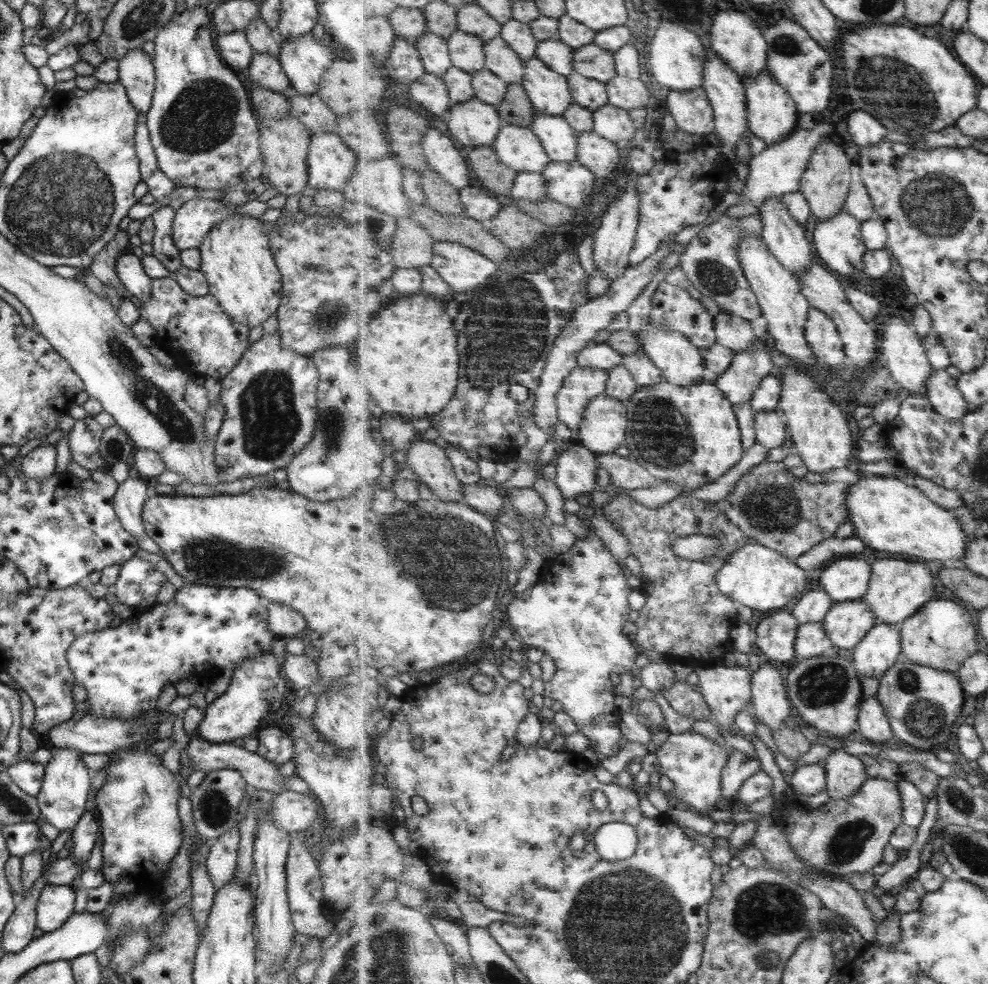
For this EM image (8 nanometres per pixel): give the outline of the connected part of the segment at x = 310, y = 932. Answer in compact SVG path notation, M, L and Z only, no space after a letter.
M295 831L290 835L287 856L284 862L286 876L286 897L293 930L298 934L319 940L329 937L336 928L332 921L327 921L321 912L322 882L316 860L309 853L304 843L304 831Z

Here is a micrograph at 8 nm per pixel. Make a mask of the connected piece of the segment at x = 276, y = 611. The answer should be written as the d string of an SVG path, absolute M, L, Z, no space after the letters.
M277 602L266 604L266 623L276 638L301 635L306 625L304 618L298 612Z

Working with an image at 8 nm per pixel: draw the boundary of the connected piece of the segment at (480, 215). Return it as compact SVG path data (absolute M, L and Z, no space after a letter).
M473 185L462 188L460 190L461 200L464 201L465 215L484 223L490 218L496 217L501 210L502 204L497 202L495 198L488 196L487 188L478 188Z

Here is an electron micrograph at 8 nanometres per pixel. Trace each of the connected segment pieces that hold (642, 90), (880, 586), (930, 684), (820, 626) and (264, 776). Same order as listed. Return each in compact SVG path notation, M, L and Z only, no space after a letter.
M617 74L606 84L606 87L609 103L618 106L617 108L631 111L650 105L647 102L649 102L652 93L646 78L632 79Z
M877 560L872 563L872 581L863 600L873 609L879 623L902 624L934 598L933 571L927 563L915 560Z
M901 656L880 678L877 696L888 713L896 743L924 752L947 742L965 704L961 683L957 673L915 664Z
M823 622L800 624L796 638L797 657L808 659L814 656L835 655L835 647Z
M193 738L189 740L187 748L183 752L183 757L188 757L191 768L205 773L223 769L238 771L240 777L246 782L247 787L251 787L253 790L263 789L273 795L286 790L282 787L281 781L284 777L278 774L277 766L257 753L235 746L231 742L212 743L203 739Z

